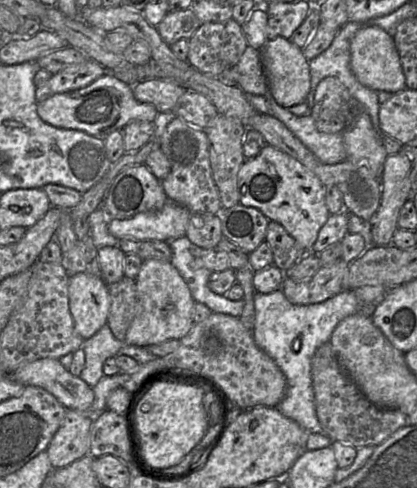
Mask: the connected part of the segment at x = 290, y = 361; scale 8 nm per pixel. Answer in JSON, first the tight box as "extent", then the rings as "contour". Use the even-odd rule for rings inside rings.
{"extent":[253,289,376,430],"contour":[[[281,289],[268,294],[256,292],[254,295],[254,307],[255,324],[253,337],[255,343],[263,352],[274,360],[286,378],[286,394],[277,405],[277,409],[284,416],[296,421],[305,430],[308,428],[314,429],[315,397],[311,377],[311,360],[315,351],[322,344],[330,341],[333,331],[343,319],[355,313],[372,316],[376,307],[361,304],[353,290],[343,290],[336,296],[322,303],[295,305],[288,301]],[[296,339],[301,341],[301,348],[298,352],[294,352],[292,349],[293,342]]]}

